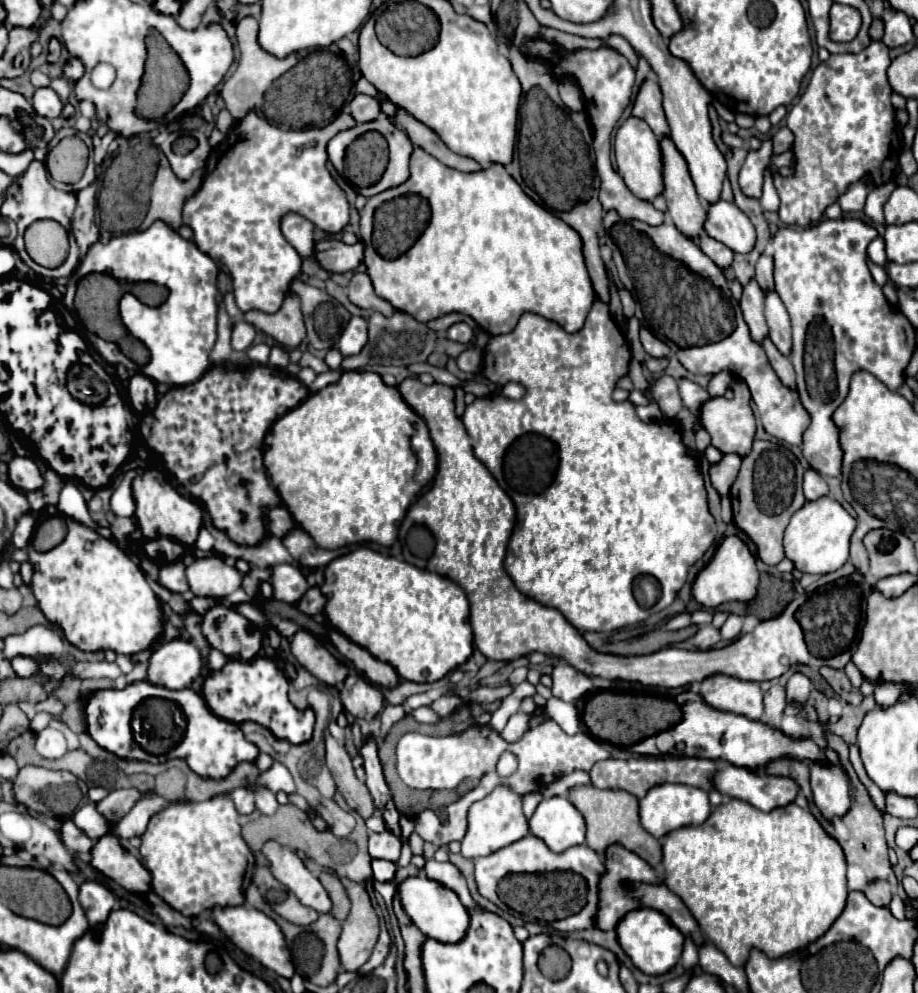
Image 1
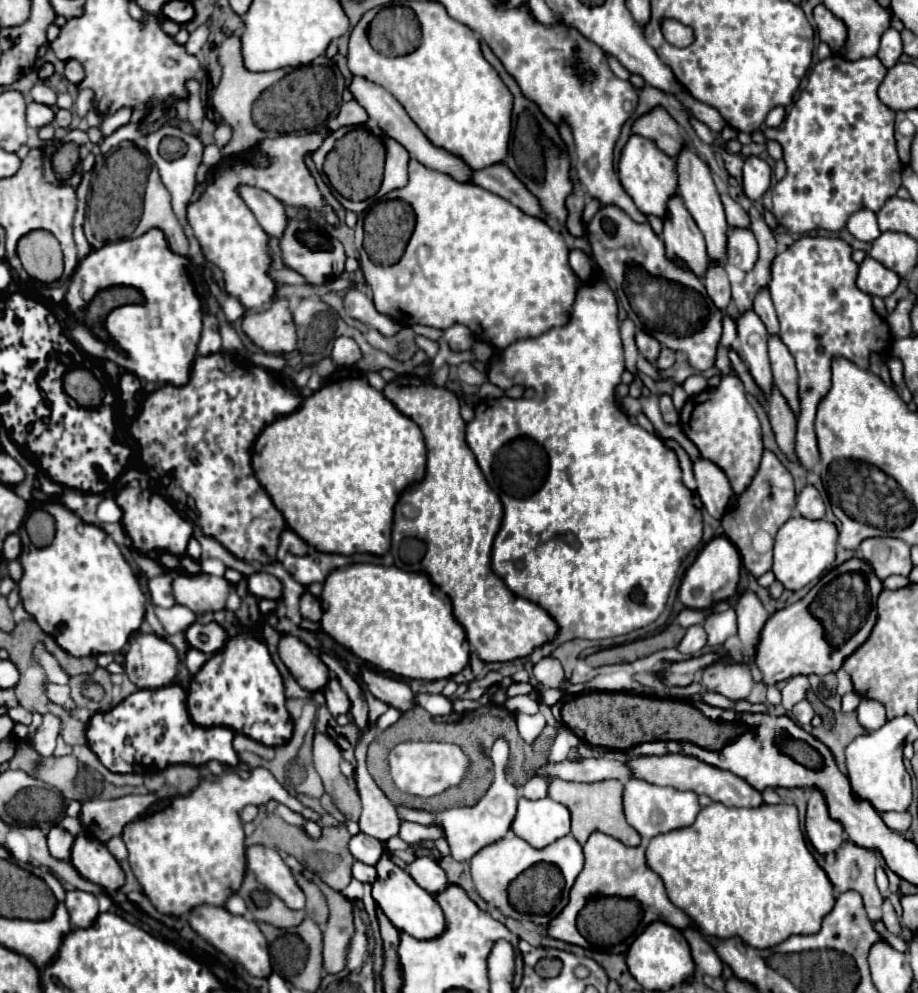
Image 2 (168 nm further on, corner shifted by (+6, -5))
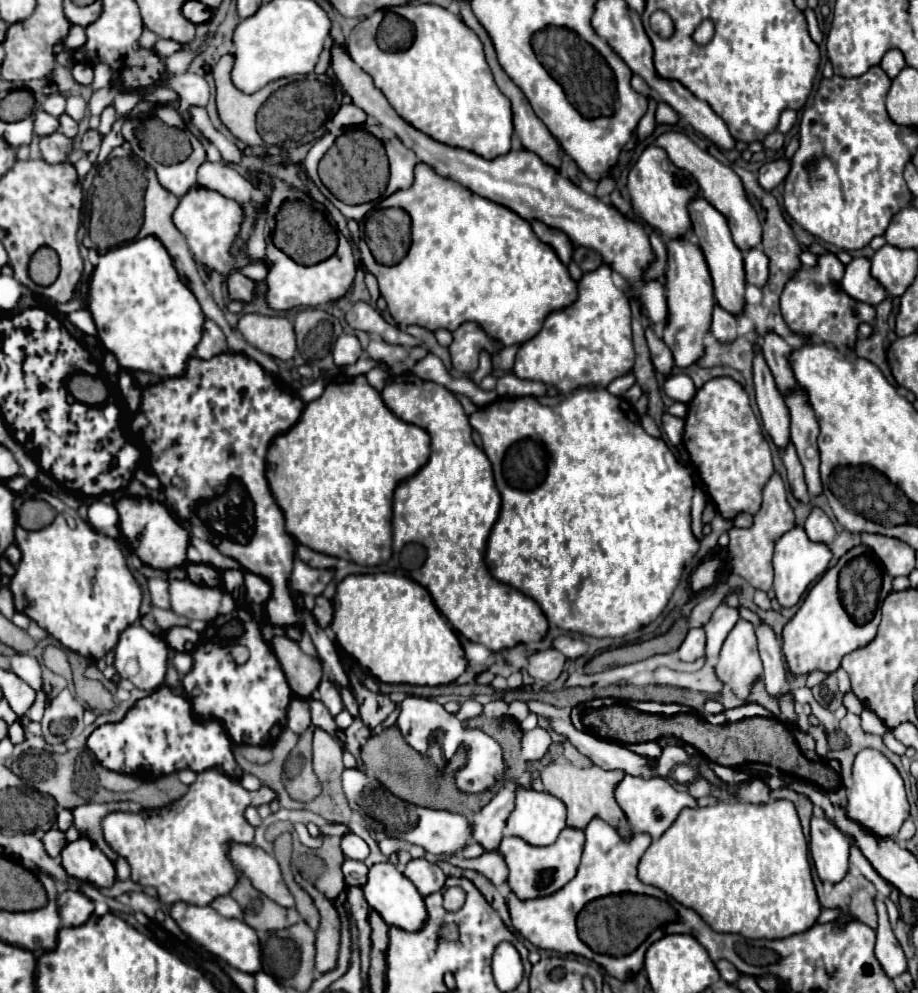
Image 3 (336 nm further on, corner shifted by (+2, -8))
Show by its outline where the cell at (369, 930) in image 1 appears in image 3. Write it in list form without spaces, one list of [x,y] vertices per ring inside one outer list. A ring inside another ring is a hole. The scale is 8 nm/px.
[[[295,874],[297,884],[313,898],[315,908],[319,910],[321,924],[315,934],[315,946],[317,946],[317,956],[315,956],[315,970],[319,974],[325,974],[337,966],[337,952],[339,952],[339,916],[329,898],[325,898],[321,892],[317,892],[301,874]]]

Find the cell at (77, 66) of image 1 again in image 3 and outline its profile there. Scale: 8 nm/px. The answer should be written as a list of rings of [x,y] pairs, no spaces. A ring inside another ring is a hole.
[[[75,62],[71,72],[79,84],[91,84],[93,82],[93,66],[89,66],[85,62]]]

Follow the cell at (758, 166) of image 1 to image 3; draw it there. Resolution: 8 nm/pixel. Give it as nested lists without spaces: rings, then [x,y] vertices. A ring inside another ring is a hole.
[[[779,158],[779,160],[773,160],[765,166],[761,166],[757,178],[759,178],[759,184],[765,188],[765,190],[773,190],[775,186],[779,186],[785,176],[789,174],[789,168],[791,168],[791,160],[787,158]]]

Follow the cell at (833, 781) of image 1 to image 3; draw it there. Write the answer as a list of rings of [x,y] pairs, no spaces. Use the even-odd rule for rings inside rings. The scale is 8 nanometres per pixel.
[[[811,820],[809,850],[821,882],[837,884],[845,878],[849,864],[849,840],[835,824],[831,824],[831,820]]]

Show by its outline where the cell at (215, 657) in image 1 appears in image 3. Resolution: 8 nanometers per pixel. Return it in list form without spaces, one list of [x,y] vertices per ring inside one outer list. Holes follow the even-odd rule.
[[[175,654],[173,660],[171,660],[171,664],[173,664],[175,670],[179,672],[179,676],[185,676],[185,674],[189,672],[189,668],[193,666],[193,660],[191,660],[189,654]]]

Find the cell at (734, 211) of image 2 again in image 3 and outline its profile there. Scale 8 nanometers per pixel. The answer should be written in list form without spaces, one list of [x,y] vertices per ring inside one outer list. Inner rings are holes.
[[[665,132],[663,136],[659,136],[655,140],[655,144],[661,146],[669,154],[669,160],[677,168],[683,168],[695,176],[705,200],[725,216],[725,220],[731,228],[733,240],[741,252],[747,252],[749,248],[755,248],[761,242],[761,222],[757,218],[757,212],[753,212],[753,206],[749,204],[749,198],[745,196],[745,188],[743,188],[741,180],[729,166],[721,164],[717,158],[713,158],[711,154],[707,154],[705,150],[695,146],[685,134],[679,134],[679,132]]]

